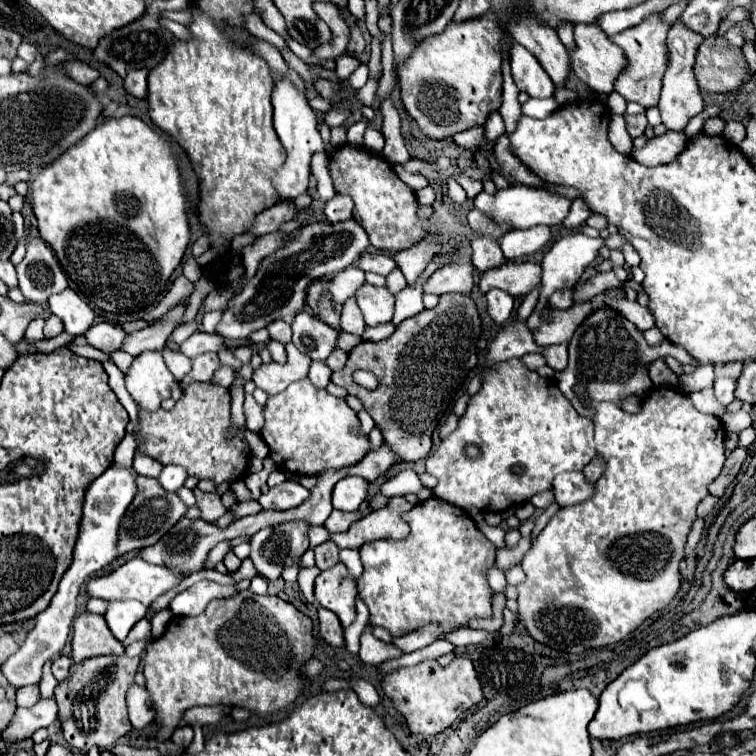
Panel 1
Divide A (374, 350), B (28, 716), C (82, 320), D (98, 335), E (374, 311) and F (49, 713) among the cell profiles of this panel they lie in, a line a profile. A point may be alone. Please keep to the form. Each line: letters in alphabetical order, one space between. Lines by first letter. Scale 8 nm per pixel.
A
B F
C
D
E

